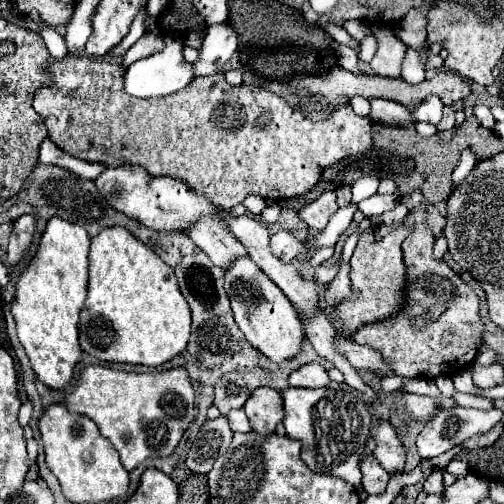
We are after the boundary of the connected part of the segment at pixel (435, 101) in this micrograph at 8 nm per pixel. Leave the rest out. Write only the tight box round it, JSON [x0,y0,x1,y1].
[414,96,443,125]

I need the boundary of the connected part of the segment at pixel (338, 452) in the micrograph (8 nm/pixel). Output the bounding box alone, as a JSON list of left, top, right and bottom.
[284,381,372,485]

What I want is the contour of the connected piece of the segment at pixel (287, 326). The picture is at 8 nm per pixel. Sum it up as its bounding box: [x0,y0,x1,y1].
[224,257,304,361]

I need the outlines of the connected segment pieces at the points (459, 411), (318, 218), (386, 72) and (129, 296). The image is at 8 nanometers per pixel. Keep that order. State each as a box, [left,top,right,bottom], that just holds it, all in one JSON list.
[[416,407,502,459],[298,191,338,231],[370,25,406,77],[80,227,190,367]]

